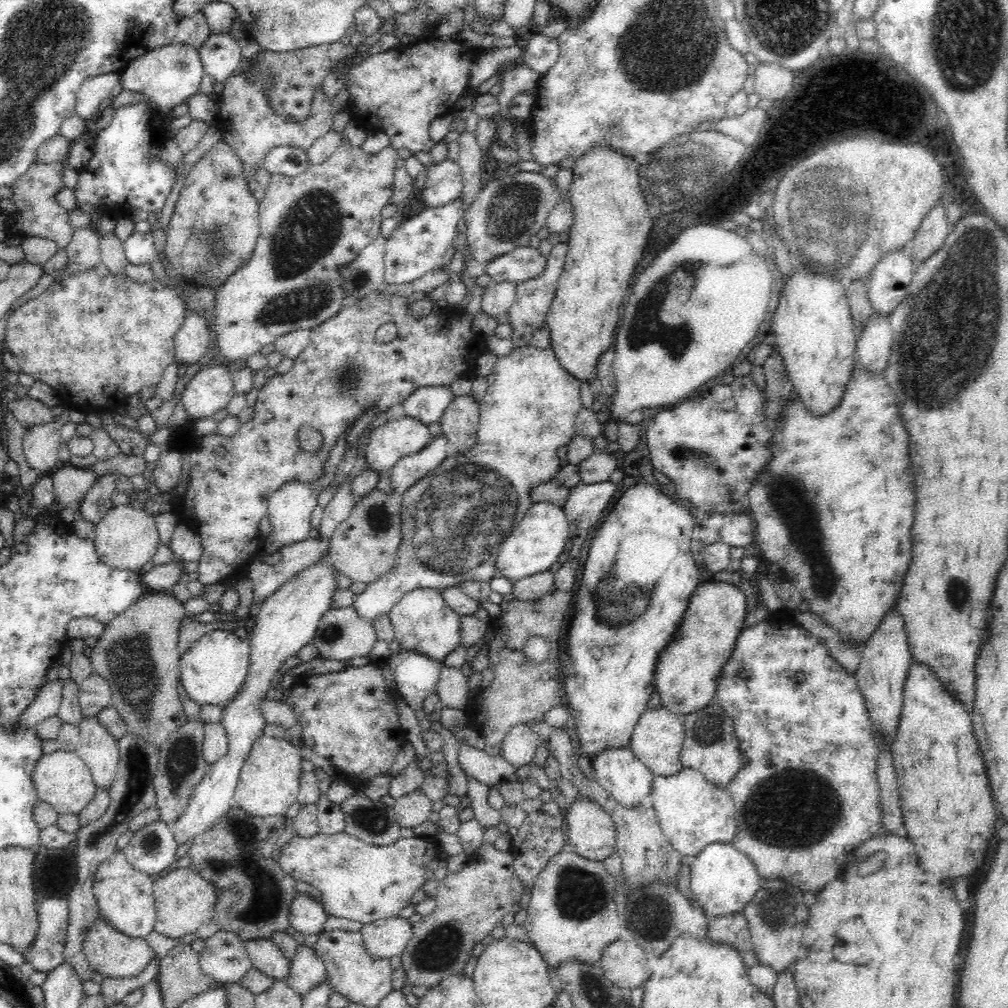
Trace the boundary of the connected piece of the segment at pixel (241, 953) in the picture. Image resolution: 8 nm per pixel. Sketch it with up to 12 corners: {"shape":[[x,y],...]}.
{"shape":[[220,930],[204,940],[202,971],[223,984],[251,970],[246,940]]}

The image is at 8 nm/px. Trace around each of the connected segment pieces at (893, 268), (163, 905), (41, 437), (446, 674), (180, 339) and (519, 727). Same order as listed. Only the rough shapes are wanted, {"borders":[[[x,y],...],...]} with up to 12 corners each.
{"borders":[[[909,247],[882,256],[867,279],[877,316],[906,298],[914,274]],[[194,867],[153,884],[154,931],[179,940],[211,923],[216,887]],[[67,411],[50,424],[27,428],[23,452],[45,474],[59,463]],[[443,666],[435,686],[440,705],[465,709],[472,694],[460,668]],[[186,308],[175,363],[192,364],[210,348],[204,317]],[[527,723],[506,734],[500,756],[518,769],[534,760],[540,741]]]}

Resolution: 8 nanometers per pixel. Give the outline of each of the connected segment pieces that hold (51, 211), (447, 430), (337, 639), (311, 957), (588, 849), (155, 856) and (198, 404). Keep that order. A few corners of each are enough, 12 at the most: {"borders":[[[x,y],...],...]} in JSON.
{"borders":[[[36,161],[11,184],[7,236],[41,237],[60,250],[74,236],[56,201],[66,161]],[[454,397],[439,423],[448,458],[476,443],[480,403]],[[354,607],[330,608],[319,620],[319,657],[367,656],[373,622]],[[300,945],[287,986],[304,996],[326,978],[322,959]],[[593,800],[565,811],[569,848],[588,860],[617,852],[612,817]],[[157,819],[122,851],[136,871],[156,877],[175,865],[169,825]],[[223,364],[201,368],[180,401],[191,422],[212,417],[235,395]]]}

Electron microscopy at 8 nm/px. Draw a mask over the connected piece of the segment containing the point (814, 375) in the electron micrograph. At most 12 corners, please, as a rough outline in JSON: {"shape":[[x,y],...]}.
{"shape":[[798,258],[770,337],[812,416],[842,402],[858,333],[843,284]]}

